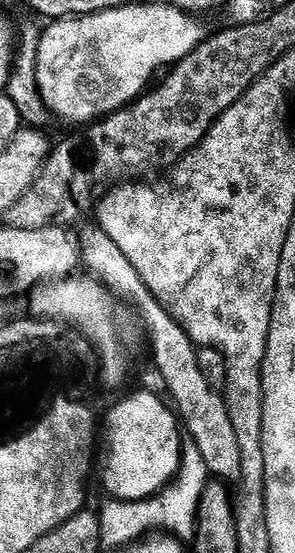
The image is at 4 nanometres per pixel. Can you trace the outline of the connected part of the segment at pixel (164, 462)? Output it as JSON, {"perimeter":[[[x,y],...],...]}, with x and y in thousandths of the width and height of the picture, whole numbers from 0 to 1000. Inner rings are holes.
{"perimeter":[[[475,709],[393,732],[369,749],[353,882],[383,906],[458,908],[539,899],[553,892],[542,888],[607,861],[617,774],[600,747],[566,734],[522,711]]]}

